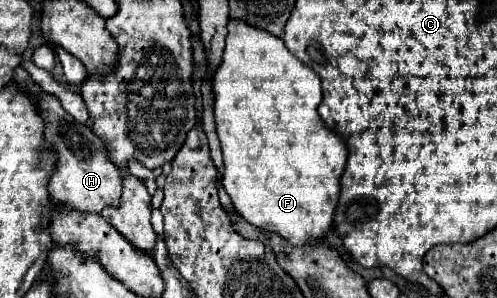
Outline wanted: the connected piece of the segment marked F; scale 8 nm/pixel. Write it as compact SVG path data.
M228 22L228 36L226 36L226 48L224 48L224 58L220 68L214 74L214 118L216 118L216 134L220 138L220 146L222 146L222 154L224 154L224 180L222 186L226 188L228 196L232 198L232 206L234 210L252 226L262 228L266 232L274 232L278 236L282 236L284 240L288 240L292 246L304 246L304 244L312 244L312 242L320 242L326 238L328 230L332 228L334 222L334 210L340 198L340 176L344 172L346 166L346 158L348 158L348 148L344 138L340 138L338 134L334 134L332 130L328 130L328 126L324 126L320 114L318 114L318 104L322 102L322 88L320 88L320 78L314 70L310 70L308 66L304 66L286 46L280 38L264 32L264 30L256 30L252 26L248 26L246 22Z

